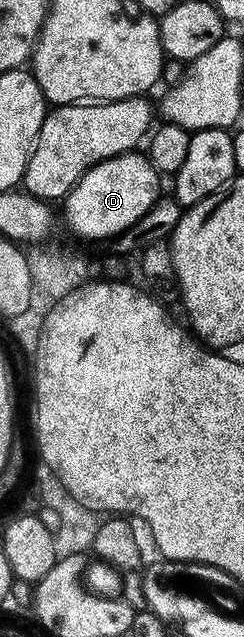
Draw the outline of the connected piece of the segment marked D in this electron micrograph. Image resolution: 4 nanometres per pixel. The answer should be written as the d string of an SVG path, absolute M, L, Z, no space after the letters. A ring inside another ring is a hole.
M133 151L106 159L85 171L63 198L68 225L88 241L104 241L107 237L116 239L152 209L162 193L160 181L161 174L156 172L143 152Z

